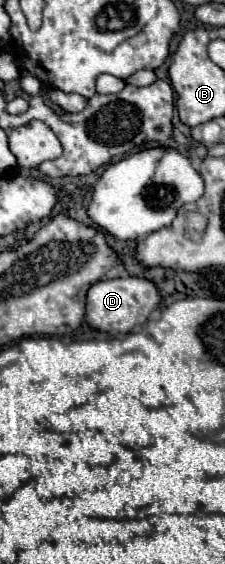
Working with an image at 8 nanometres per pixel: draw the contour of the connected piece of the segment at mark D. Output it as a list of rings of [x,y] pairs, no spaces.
[[[120,276],[114,280],[96,282],[88,288],[88,304],[86,304],[86,322],[88,326],[106,332],[106,334],[128,334],[134,326],[142,326],[148,320],[148,314],[158,308],[160,294],[158,288],[144,278]]]

